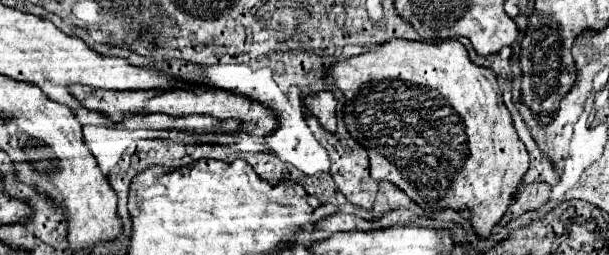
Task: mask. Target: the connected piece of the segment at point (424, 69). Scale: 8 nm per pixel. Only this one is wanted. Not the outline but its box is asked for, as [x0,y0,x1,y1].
[329,39,529,239]

